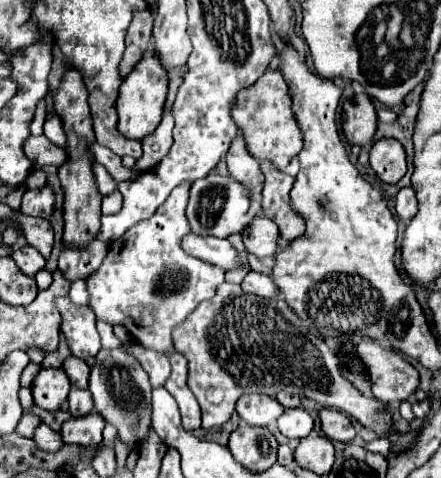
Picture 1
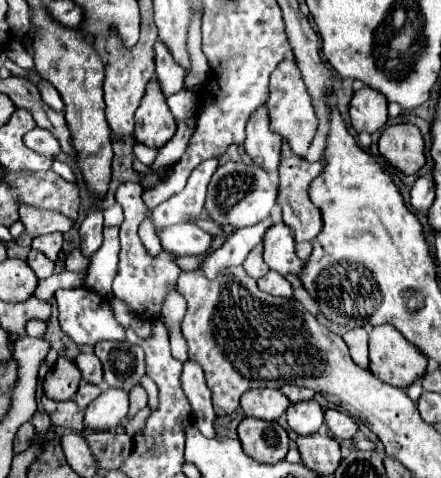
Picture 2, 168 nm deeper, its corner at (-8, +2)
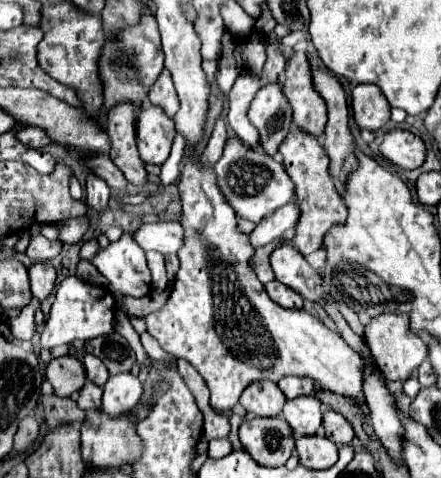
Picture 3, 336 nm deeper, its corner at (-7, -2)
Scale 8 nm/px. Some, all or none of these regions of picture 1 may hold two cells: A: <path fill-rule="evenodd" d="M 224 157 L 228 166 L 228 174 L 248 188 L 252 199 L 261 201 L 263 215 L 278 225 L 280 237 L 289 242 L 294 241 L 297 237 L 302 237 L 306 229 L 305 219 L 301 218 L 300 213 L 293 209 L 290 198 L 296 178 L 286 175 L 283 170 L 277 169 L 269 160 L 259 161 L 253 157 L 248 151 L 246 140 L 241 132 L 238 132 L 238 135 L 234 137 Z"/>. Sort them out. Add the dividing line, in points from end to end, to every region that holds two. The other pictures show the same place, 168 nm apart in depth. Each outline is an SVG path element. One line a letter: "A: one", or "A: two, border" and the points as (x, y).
A: two, border (260, 161), (259, 165), (264, 178), (260, 199)

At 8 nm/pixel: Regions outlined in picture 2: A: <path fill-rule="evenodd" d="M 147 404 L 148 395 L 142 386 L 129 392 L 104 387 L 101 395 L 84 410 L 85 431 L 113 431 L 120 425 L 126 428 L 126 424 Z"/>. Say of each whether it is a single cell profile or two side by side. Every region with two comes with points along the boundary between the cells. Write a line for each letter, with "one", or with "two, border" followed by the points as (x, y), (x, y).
A: two, border (129, 392), (128, 410), (121, 424)

